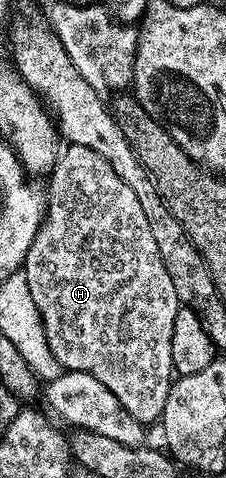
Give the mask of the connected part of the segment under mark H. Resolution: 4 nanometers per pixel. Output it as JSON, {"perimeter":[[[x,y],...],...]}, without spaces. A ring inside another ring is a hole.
{"perimeter":[[[67,145],[54,163],[54,169],[49,171],[48,178],[50,187],[44,190],[46,213],[42,216],[42,223],[32,240],[32,248],[28,248],[24,263],[28,292],[42,317],[48,348],[63,371],[90,373],[120,400],[120,404],[135,420],[143,424],[157,423],[164,412],[164,400],[168,400],[172,375],[175,373],[172,364],[172,324],[180,308],[180,299],[172,276],[160,256],[160,248],[156,248],[156,238],[152,236],[152,228],[148,224],[148,218],[144,216],[144,208],[140,208],[140,200],[136,200],[136,192],[132,192],[132,188],[128,188],[128,184],[124,184],[124,180],[120,180],[120,176],[112,172],[106,161],[92,152],[92,148]]]}

